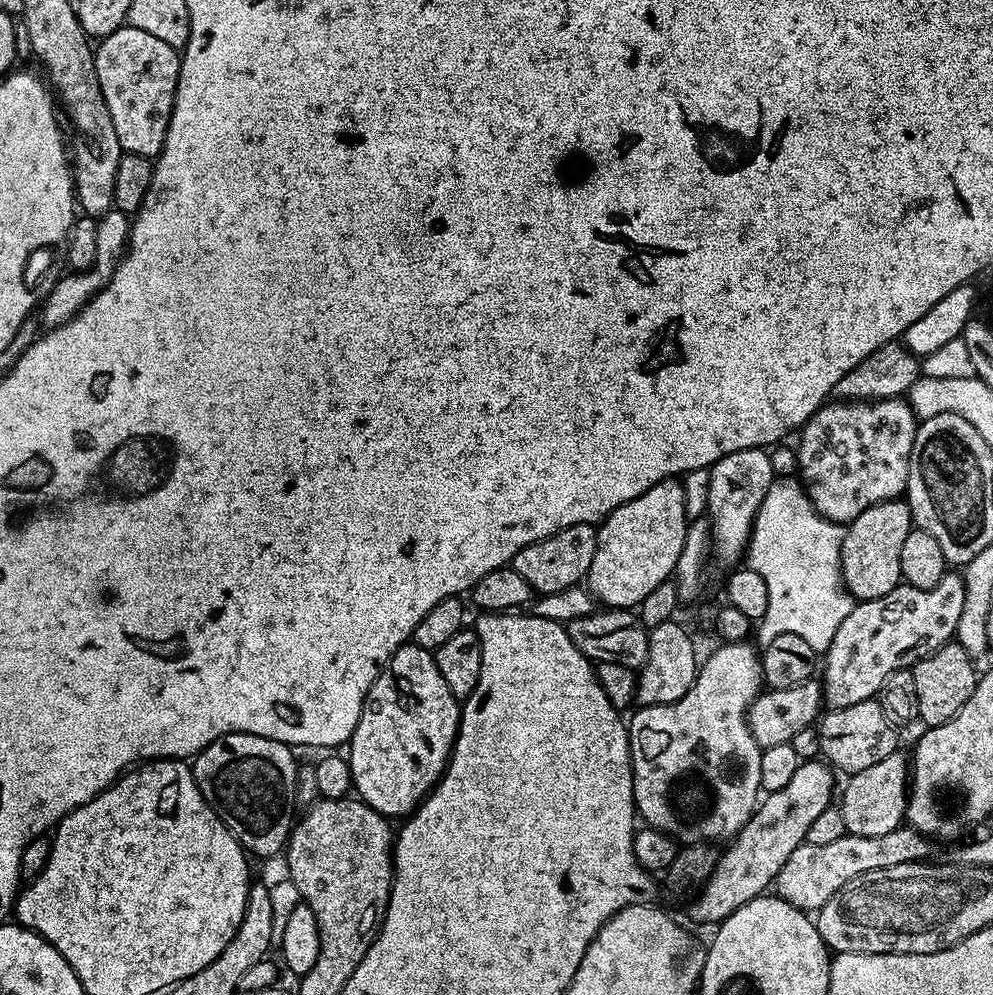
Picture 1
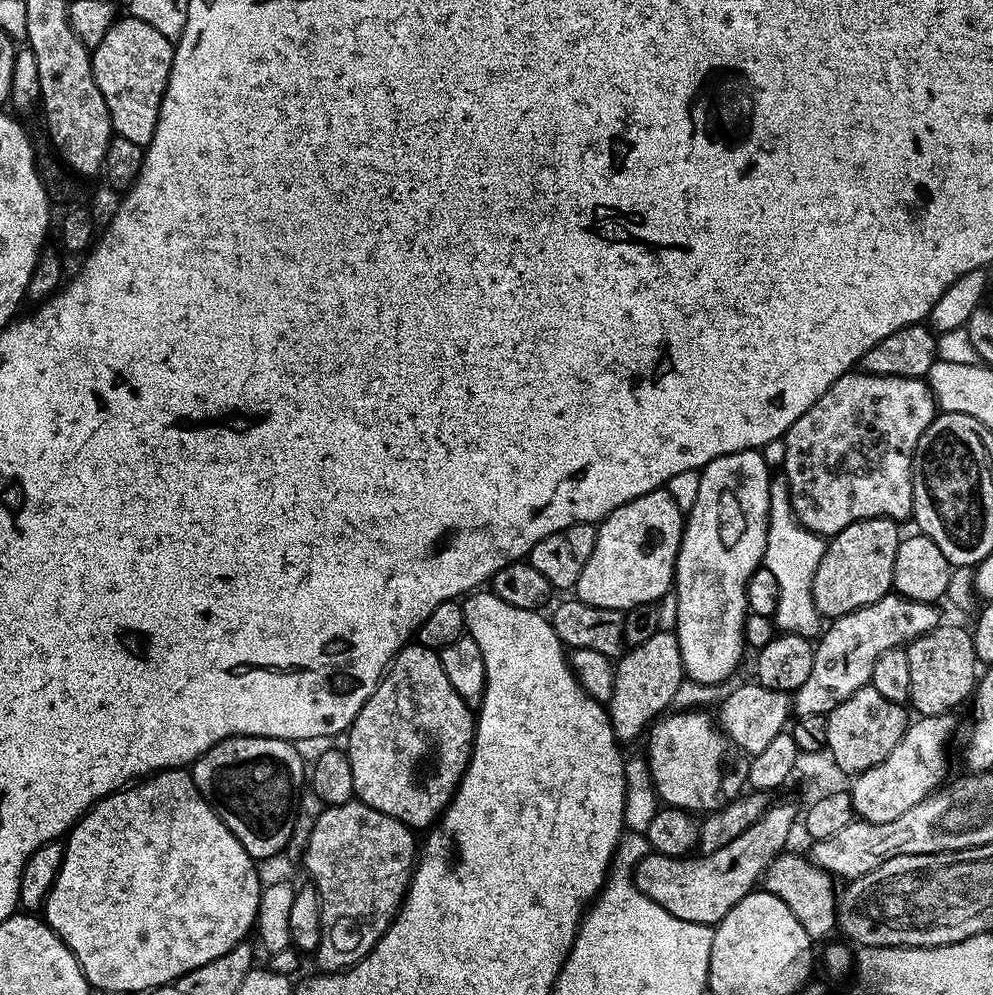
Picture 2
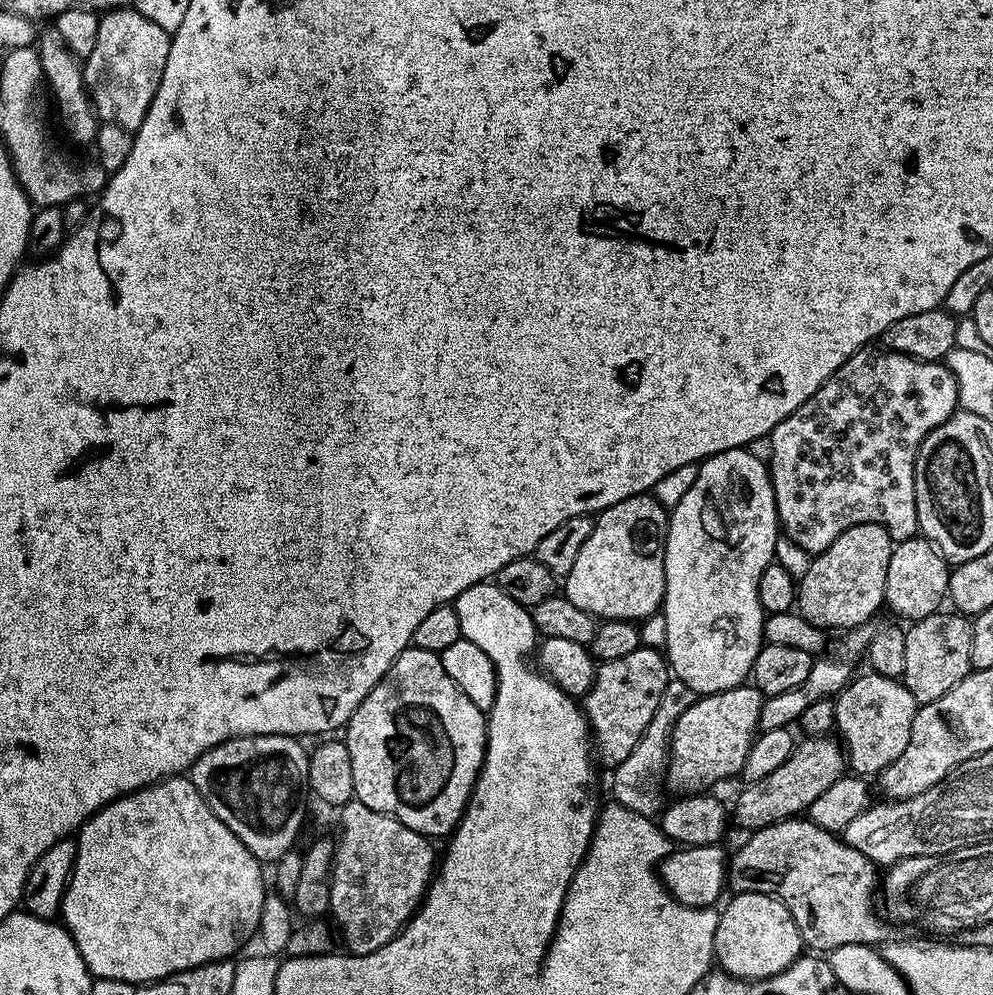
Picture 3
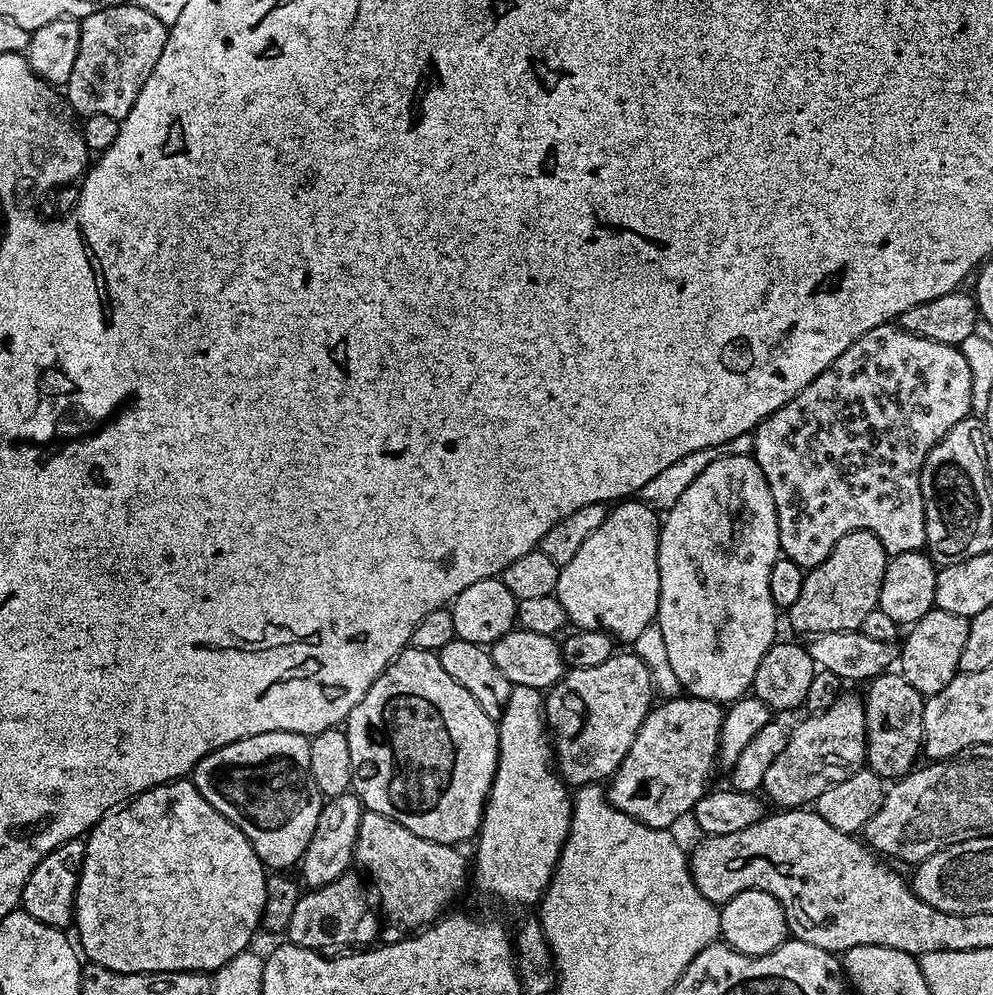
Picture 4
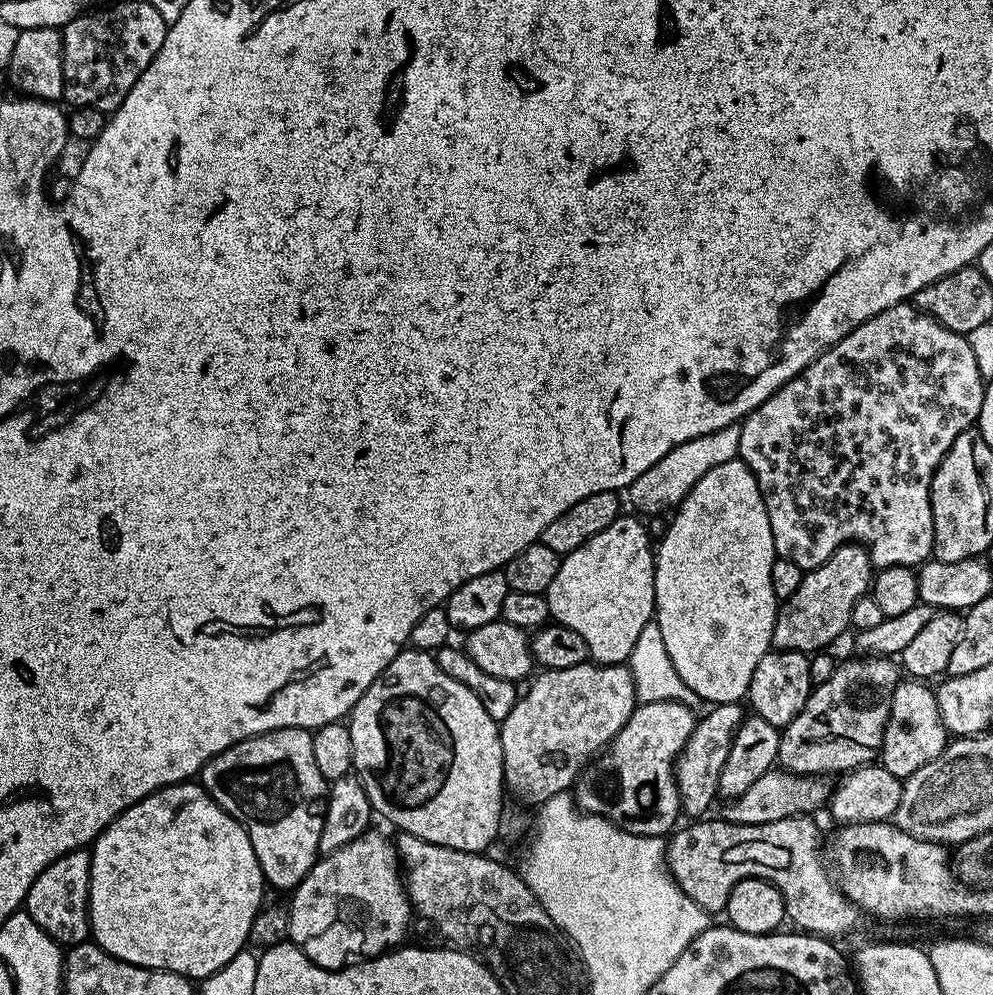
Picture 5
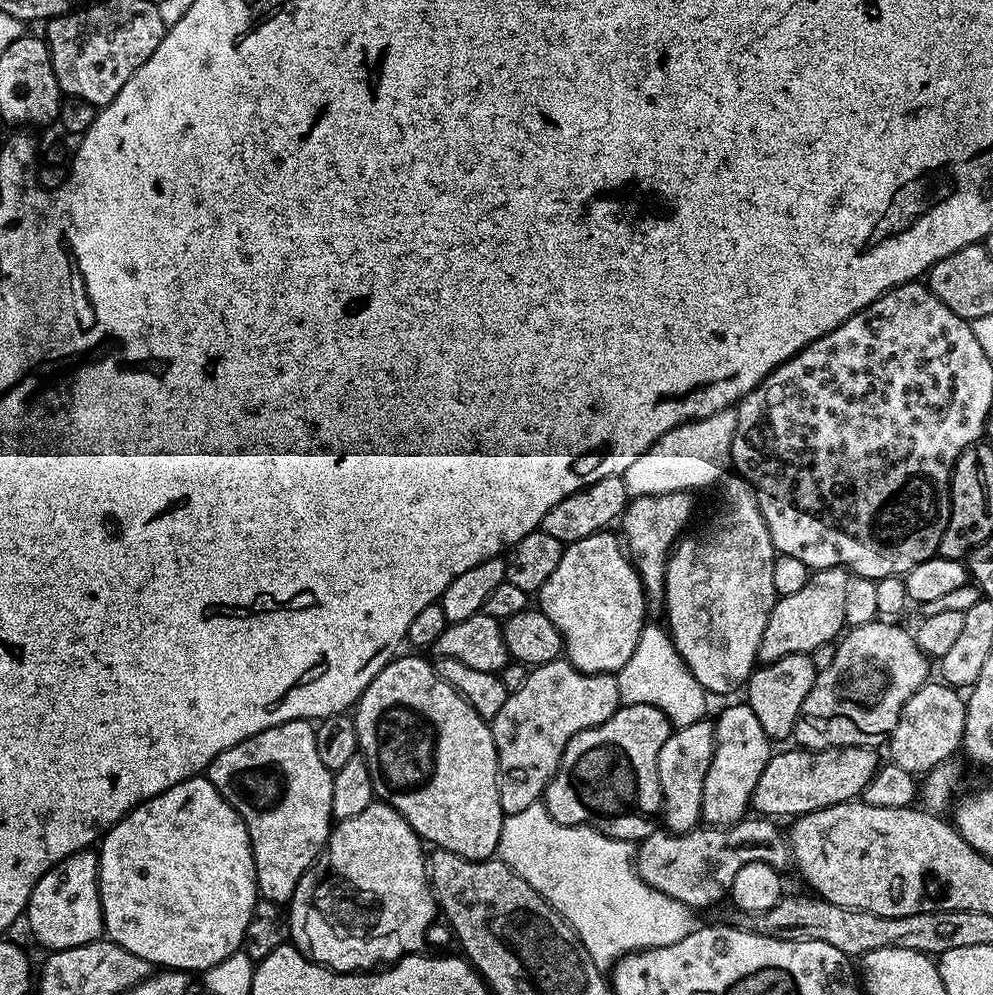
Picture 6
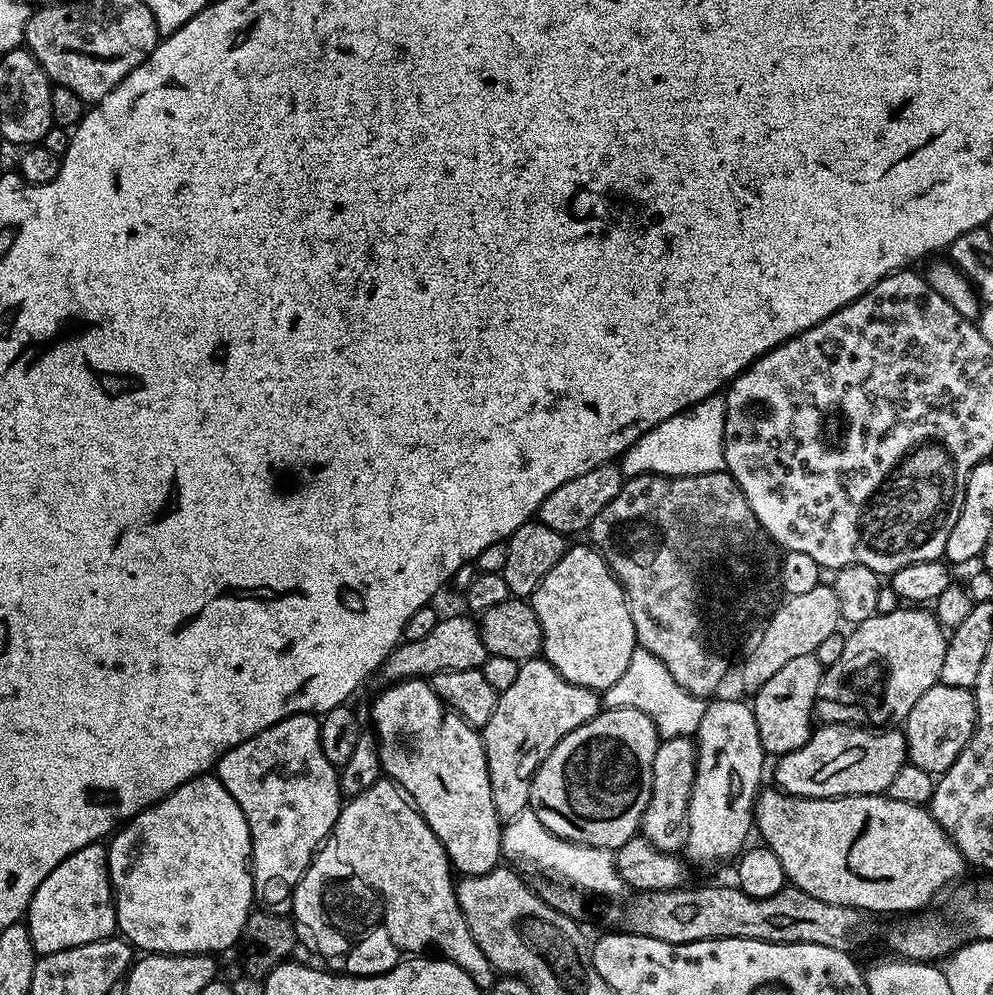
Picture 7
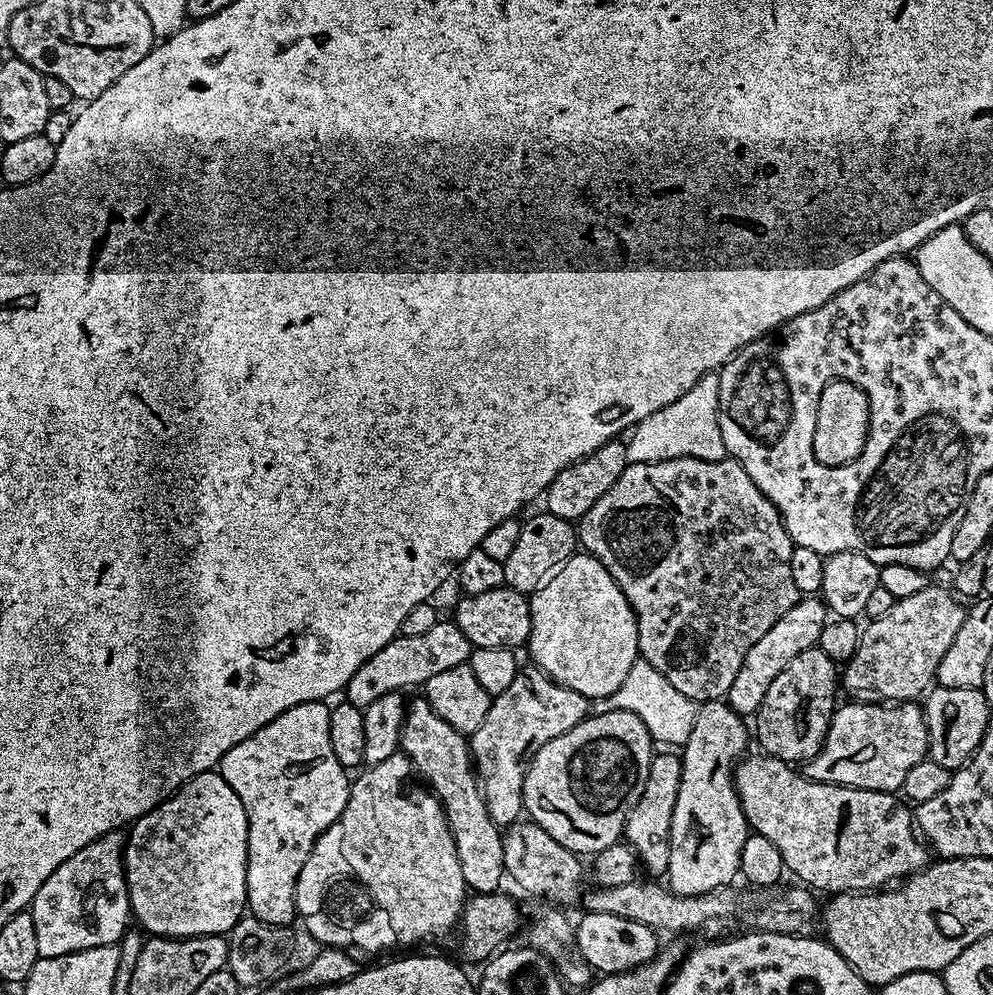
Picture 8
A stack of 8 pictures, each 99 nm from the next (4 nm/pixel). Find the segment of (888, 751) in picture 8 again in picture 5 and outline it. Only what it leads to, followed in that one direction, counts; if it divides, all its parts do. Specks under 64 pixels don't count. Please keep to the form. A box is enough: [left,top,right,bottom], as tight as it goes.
[722,770,830,826]

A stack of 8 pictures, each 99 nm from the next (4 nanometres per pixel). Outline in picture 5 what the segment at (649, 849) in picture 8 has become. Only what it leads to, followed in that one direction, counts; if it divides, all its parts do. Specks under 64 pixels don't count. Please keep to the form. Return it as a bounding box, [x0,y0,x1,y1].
[676,704,746,818]

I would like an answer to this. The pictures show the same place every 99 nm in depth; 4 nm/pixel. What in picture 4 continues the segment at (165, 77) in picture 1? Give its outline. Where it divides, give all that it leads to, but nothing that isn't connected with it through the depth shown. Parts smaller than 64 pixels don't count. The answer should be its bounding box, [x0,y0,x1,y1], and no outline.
[66,2,169,121]

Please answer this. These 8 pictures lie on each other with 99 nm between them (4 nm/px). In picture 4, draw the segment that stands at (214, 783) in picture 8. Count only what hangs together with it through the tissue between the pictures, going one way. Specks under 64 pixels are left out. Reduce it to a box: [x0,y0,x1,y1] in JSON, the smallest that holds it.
[74,779,268,974]

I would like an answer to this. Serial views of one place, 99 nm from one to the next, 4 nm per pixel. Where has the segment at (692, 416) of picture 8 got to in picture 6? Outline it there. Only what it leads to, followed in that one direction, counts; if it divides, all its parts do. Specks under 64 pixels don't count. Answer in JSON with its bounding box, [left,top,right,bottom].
[624,407,735,497]

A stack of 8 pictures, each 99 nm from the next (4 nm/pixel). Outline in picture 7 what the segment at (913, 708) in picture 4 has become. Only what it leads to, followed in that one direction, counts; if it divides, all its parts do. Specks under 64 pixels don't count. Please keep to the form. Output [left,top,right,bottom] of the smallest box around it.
[902,683,975,774]

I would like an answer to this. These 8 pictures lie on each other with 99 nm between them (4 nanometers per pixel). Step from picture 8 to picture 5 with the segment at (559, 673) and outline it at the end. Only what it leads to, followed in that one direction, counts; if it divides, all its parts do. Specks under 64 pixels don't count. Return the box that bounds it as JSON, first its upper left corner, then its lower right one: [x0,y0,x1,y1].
[546,514,656,664]

